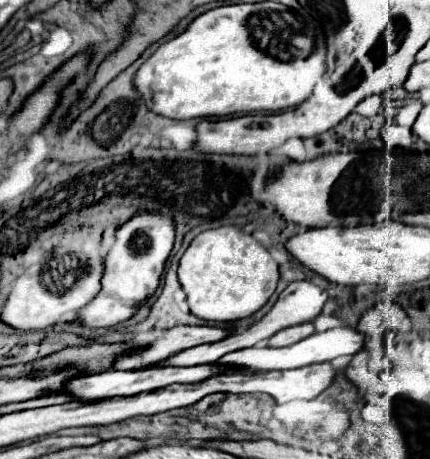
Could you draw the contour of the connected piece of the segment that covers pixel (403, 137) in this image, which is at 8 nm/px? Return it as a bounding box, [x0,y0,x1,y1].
[383,123,411,147]

